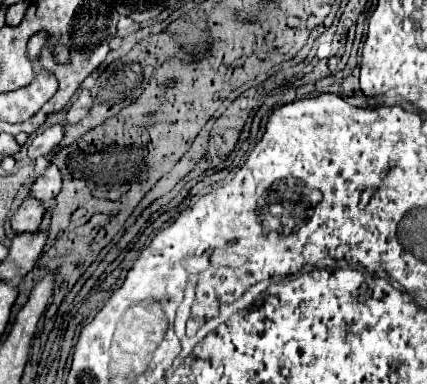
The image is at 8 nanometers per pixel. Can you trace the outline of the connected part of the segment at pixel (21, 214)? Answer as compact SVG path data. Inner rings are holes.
M27 196L23 200L23 204L19 206L19 210L13 214L11 218L11 228L15 234L23 234L23 232L37 232L39 224L41 224L41 218L43 218L43 208L41 204Z

